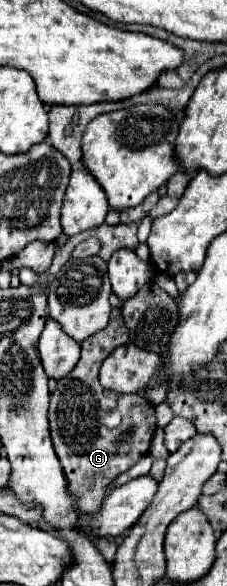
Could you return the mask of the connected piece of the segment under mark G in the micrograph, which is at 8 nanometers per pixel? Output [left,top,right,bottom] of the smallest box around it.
[48,312,156,516]

